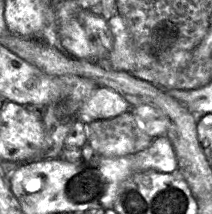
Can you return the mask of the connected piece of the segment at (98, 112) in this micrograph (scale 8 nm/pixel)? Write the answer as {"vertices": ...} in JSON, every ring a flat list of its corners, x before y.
{"vertices":[[98,86,82,103,78,112,78,120,88,124,94,120,118,116,130,108,130,104,118,92,109,87]]}

